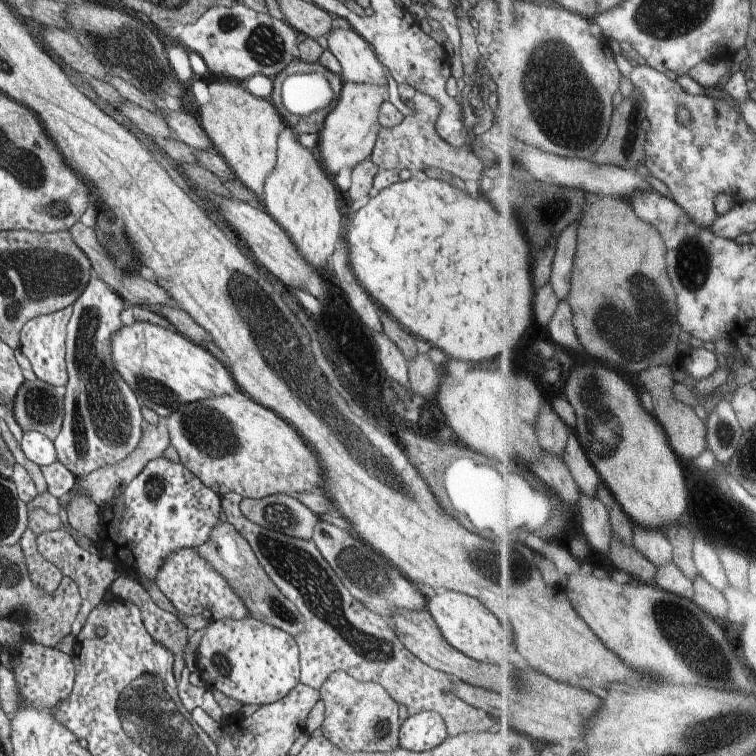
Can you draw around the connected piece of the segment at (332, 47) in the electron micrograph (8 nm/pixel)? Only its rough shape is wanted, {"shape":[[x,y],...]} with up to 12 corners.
{"shape":[[354,30],[328,32],[343,83],[388,86],[373,47]]}

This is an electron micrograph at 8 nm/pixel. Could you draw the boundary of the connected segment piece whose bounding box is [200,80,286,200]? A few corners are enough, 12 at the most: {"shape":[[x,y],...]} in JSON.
{"shape":[[242,82],[208,85],[200,124],[260,200],[286,128]]}

